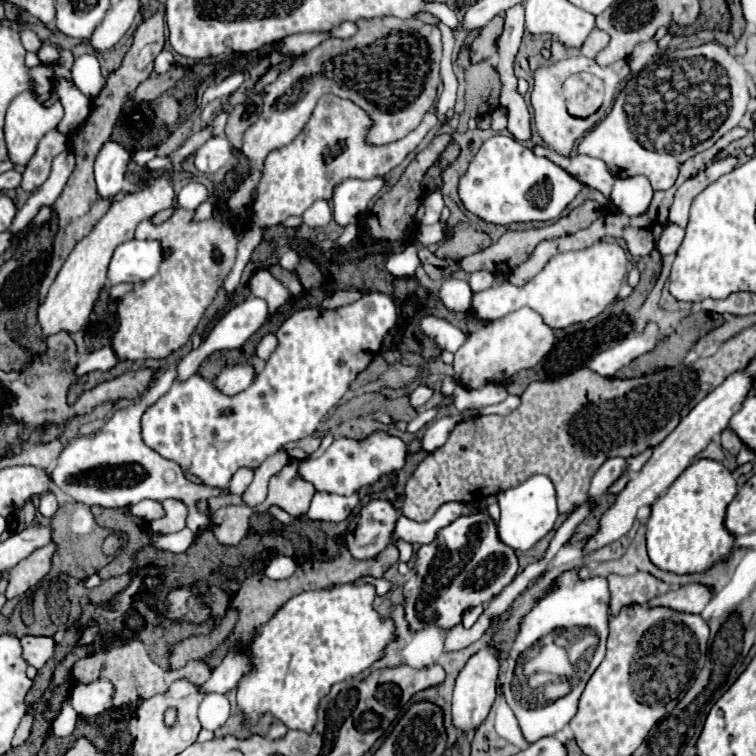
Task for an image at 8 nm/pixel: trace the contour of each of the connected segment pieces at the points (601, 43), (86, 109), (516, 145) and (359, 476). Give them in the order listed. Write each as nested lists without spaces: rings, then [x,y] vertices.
[[[598,28],[592,30],[592,34],[588,36],[588,58],[594,58],[606,44],[608,44],[610,36]]]
[[[56,78],[52,92],[58,96],[58,100],[64,106],[64,118],[58,126],[58,130],[64,134],[70,134],[88,118],[92,102],[88,96],[84,96],[78,90],[78,86],[72,80],[66,80],[66,78]]]
[[[496,134],[482,144],[468,170],[460,176],[458,196],[462,206],[480,220],[508,226],[514,222],[550,222],[560,218],[582,188],[580,180],[552,160],[536,156],[512,136]]]
[[[378,430],[362,440],[336,438],[322,456],[308,458],[302,462],[300,476],[306,482],[310,482],[318,492],[336,492],[342,496],[350,496],[358,492],[362,486],[370,488],[382,476],[400,472],[406,464],[406,458],[408,458],[408,444],[386,430]]]

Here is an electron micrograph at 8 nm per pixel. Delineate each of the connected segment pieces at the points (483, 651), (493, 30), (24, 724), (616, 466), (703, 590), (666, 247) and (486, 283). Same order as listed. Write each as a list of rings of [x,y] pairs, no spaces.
[[[488,642],[484,648],[480,648],[470,660],[464,664],[456,678],[456,688],[454,688],[454,698],[452,698],[452,722],[456,728],[464,732],[472,732],[478,728],[478,724],[488,716],[490,706],[496,696],[496,680],[500,672],[500,652],[492,642]]]
[[[496,16],[480,30],[480,34],[476,36],[476,40],[470,46],[472,62],[480,62],[480,60],[486,60],[492,54],[496,54],[496,40],[502,34],[502,26],[504,26],[504,20],[500,16]]]
[[[26,714],[26,716],[22,718],[22,722],[20,722],[18,730],[16,730],[16,736],[14,736],[14,740],[12,740],[12,746],[20,746],[20,744],[26,742],[26,738],[28,738],[28,734],[30,734],[30,730],[32,730],[32,722],[34,722],[32,714]]]
[[[620,456],[608,458],[608,460],[598,468],[598,472],[592,476],[590,498],[598,502],[598,500],[606,494],[608,486],[610,486],[612,482],[616,482],[616,480],[624,474],[624,466],[626,466],[626,460],[624,460],[624,458],[620,458]]]
[[[694,582],[694,584],[680,586],[678,590],[670,590],[664,596],[650,600],[650,606],[668,606],[678,612],[700,614],[708,606],[708,600],[712,600],[712,588]]]
[[[668,224],[666,230],[664,230],[664,234],[662,234],[662,238],[660,238],[660,242],[658,242],[660,254],[662,256],[674,254],[680,248],[682,240],[684,240],[684,228],[680,228],[676,224]]]
[[[480,270],[480,272],[474,272],[470,274],[470,288],[472,292],[480,292],[480,290],[486,290],[494,284],[494,274],[492,272],[486,272],[486,270]]]

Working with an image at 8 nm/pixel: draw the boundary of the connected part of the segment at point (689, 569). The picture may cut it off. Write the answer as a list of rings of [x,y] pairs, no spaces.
[[[711,459],[694,460],[678,478],[676,482],[652,504],[652,514],[646,524],[646,542],[648,542],[648,556],[650,560],[668,572],[676,574],[694,574],[708,570],[714,562],[718,562],[722,556],[730,552],[734,546],[732,534],[724,528],[724,514],[728,504],[734,500],[738,492],[737,479],[743,474],[743,465],[735,471],[730,472],[720,462]]]

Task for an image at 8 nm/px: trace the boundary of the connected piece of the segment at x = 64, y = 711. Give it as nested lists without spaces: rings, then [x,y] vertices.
[[[66,702],[66,704],[60,708],[56,720],[52,720],[52,734],[58,736],[58,738],[70,736],[72,730],[74,730],[74,726],[76,726],[76,720],[78,720],[78,714],[76,714],[74,708]]]

